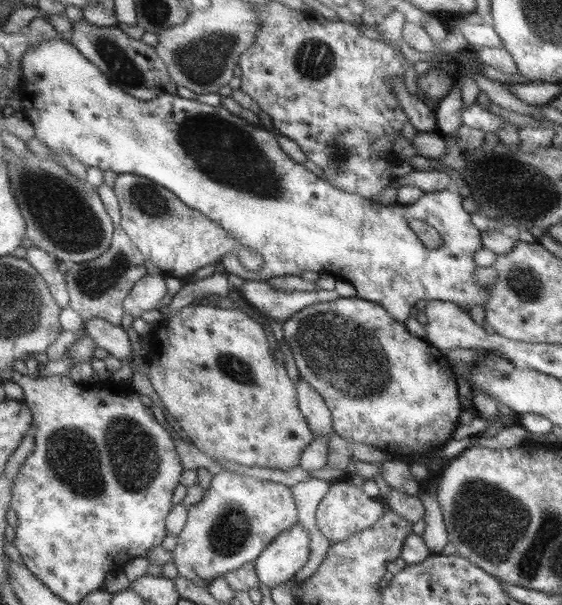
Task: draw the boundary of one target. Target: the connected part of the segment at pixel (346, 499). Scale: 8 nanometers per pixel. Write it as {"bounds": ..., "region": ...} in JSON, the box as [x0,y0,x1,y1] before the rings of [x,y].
{"bounds":[317,480,385,545],"region":[[[342,480],[334,481],[330,484],[329,492],[321,499],[317,509],[317,528],[321,534],[333,545],[334,543],[345,541],[351,536],[363,531],[370,526],[375,526],[381,520],[385,509],[385,502],[380,498],[368,497],[362,488],[355,487],[351,483]]]}

